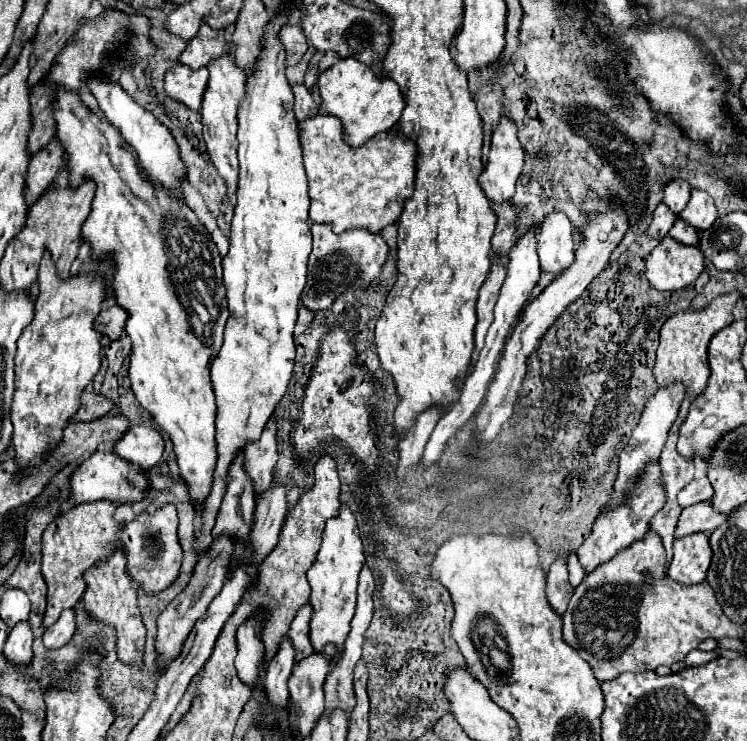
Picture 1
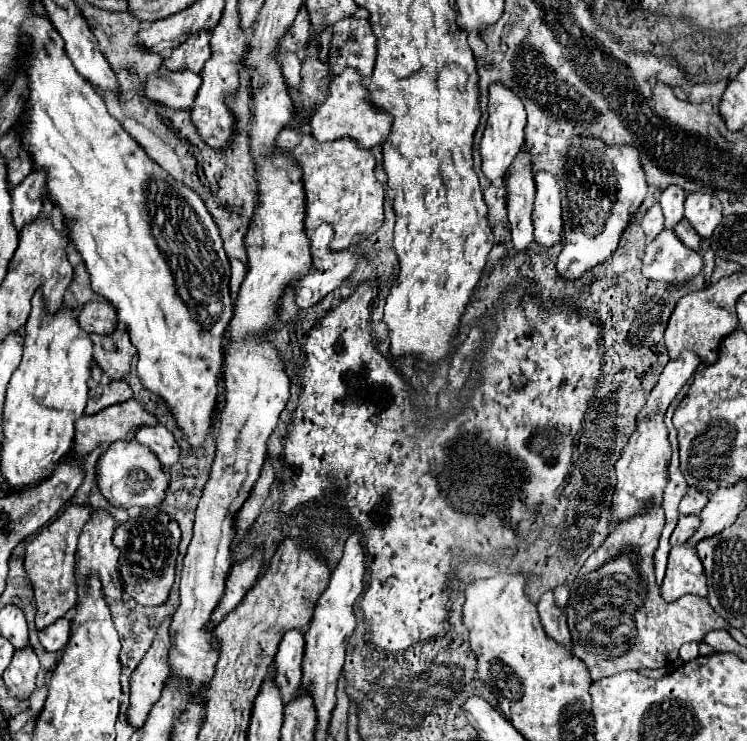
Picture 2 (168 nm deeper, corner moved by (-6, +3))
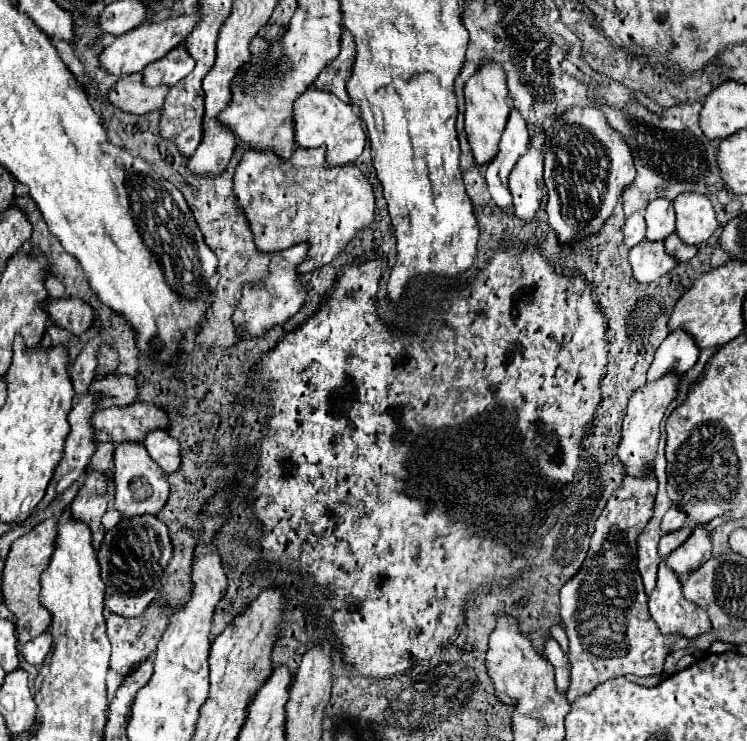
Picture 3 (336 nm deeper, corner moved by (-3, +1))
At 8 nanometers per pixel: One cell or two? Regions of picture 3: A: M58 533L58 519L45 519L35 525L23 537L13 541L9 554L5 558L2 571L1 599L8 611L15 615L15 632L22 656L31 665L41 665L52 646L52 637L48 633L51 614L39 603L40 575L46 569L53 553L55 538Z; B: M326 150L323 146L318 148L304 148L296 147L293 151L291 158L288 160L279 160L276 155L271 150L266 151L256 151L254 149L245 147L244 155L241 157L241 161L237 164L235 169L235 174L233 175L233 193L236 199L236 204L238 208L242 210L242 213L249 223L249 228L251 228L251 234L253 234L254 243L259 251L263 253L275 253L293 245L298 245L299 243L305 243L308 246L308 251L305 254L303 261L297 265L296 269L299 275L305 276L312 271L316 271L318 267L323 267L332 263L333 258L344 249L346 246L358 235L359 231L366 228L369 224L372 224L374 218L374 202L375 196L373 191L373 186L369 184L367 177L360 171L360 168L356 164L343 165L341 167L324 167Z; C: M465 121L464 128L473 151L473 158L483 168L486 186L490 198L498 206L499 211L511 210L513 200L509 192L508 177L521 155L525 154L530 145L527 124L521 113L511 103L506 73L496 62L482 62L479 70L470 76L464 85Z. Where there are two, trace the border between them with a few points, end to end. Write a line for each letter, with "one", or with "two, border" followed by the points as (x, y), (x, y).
A: two, border (47, 632), (41, 632), (19, 647)
B: one
C: two, border (513, 105), (500, 135), (496, 153), (482, 167)

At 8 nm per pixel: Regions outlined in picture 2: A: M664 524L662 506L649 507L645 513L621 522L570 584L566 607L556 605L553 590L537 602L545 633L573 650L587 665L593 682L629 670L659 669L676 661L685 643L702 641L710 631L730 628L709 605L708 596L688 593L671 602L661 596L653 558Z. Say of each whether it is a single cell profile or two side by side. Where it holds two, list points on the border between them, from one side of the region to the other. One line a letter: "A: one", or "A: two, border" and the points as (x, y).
A: two, border (565, 607), (566, 626), (573, 649)

